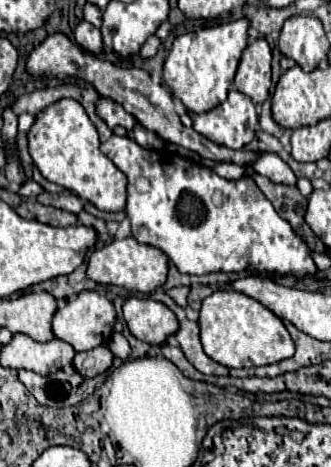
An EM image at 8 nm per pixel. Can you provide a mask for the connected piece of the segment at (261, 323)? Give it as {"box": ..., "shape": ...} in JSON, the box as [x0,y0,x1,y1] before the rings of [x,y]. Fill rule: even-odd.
{"box":[199,289,295,369],"shape":[[[219,289],[211,293],[207,299],[203,299],[199,327],[205,353],[225,367],[239,369],[271,365],[289,359],[295,353],[293,339],[285,329],[283,321],[259,301],[233,289]]]}

